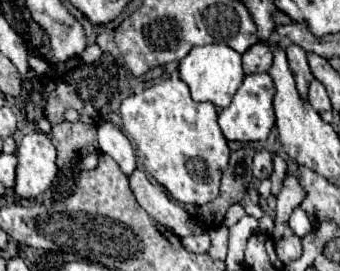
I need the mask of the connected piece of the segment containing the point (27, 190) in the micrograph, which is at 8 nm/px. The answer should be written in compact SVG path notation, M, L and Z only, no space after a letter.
M30 132L22 138L16 158L16 194L22 198L40 196L58 174L54 144L44 132Z

